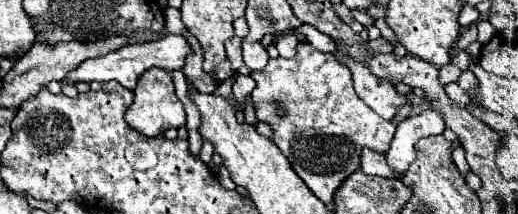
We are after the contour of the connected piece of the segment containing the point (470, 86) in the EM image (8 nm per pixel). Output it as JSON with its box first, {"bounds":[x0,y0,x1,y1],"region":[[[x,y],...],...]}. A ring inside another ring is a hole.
{"bounds":[458,70,476,100],"region":[[[464,70],[464,72],[460,74],[458,84],[460,84],[460,88],[464,88],[466,92],[470,92],[472,98],[476,100],[476,76],[474,76],[470,70]]]}

